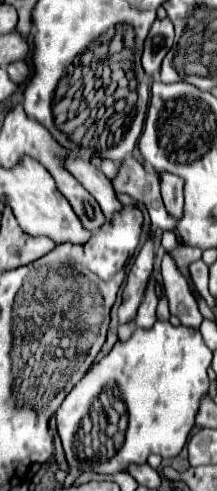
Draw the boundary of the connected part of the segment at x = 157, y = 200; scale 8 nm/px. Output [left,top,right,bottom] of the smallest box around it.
[112,157,178,229]

